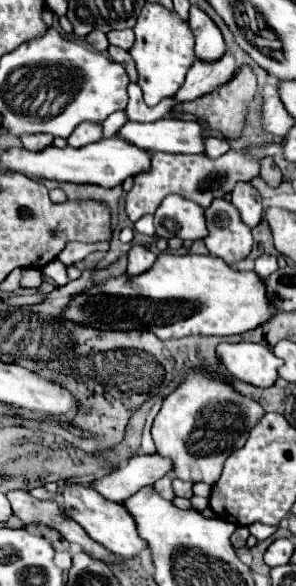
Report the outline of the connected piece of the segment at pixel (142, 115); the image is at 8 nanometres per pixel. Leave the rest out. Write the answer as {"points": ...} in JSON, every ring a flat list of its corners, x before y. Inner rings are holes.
{"points":[[136,82,128,84,128,96,130,100,126,106,126,114,128,114,128,120,134,120,134,122,156,122,164,118,174,106,174,98,164,98,156,106,146,106,146,102,142,100,142,90]]}

